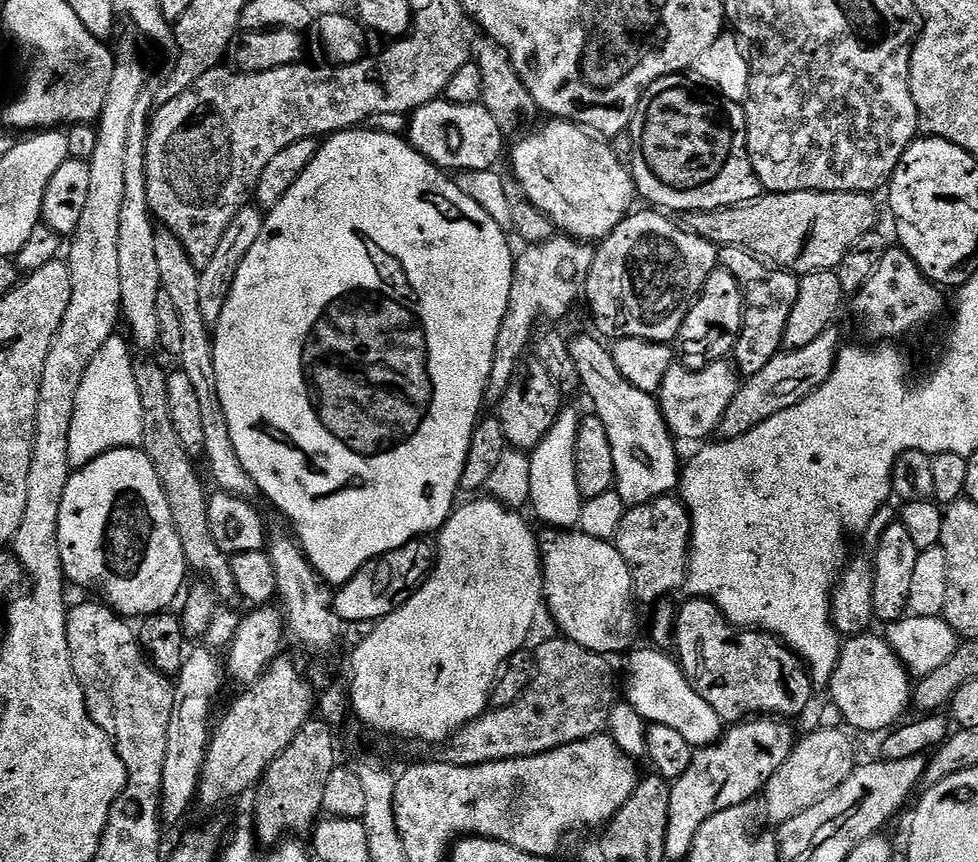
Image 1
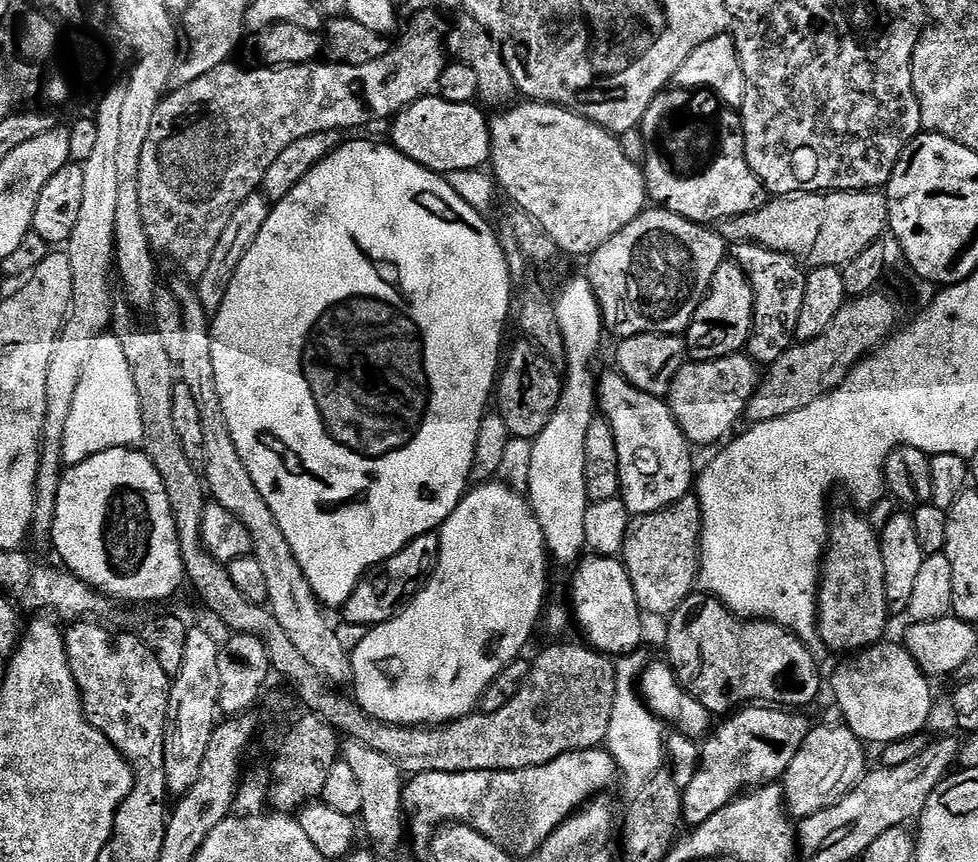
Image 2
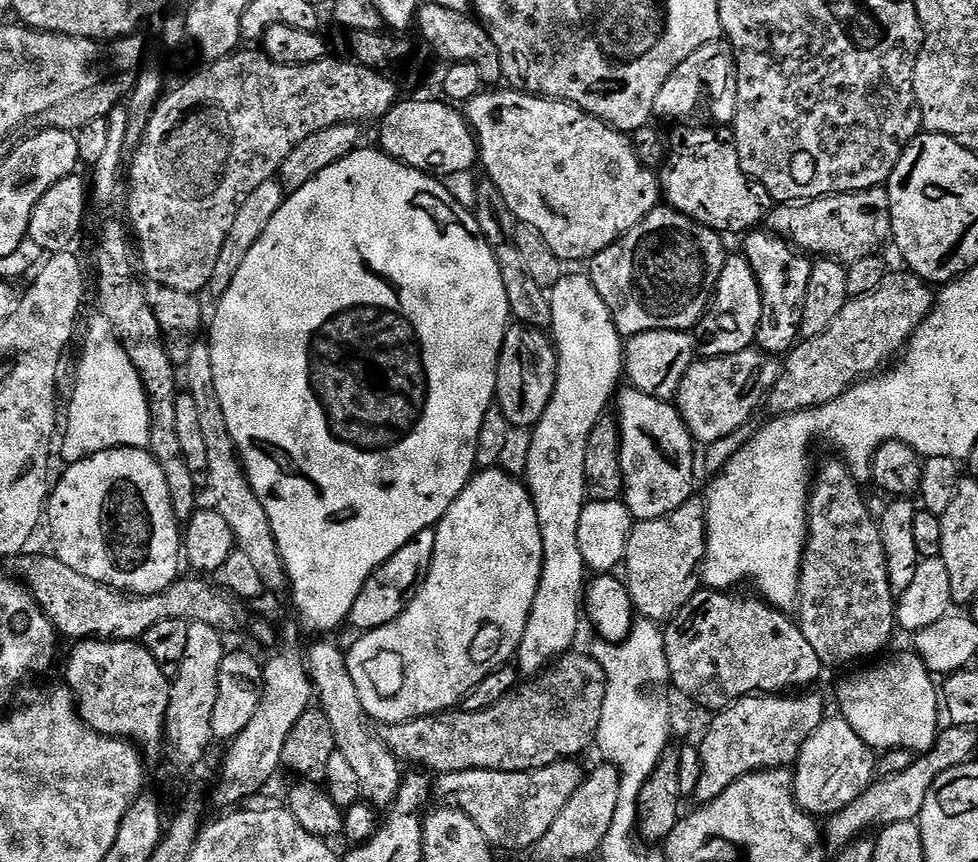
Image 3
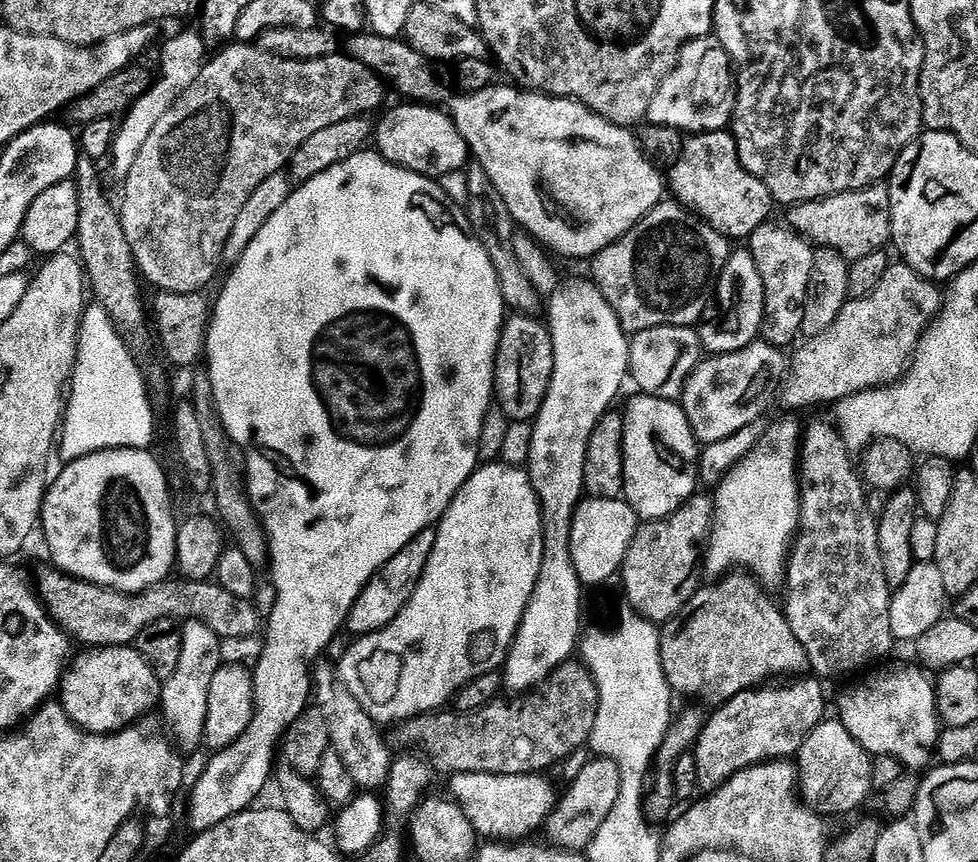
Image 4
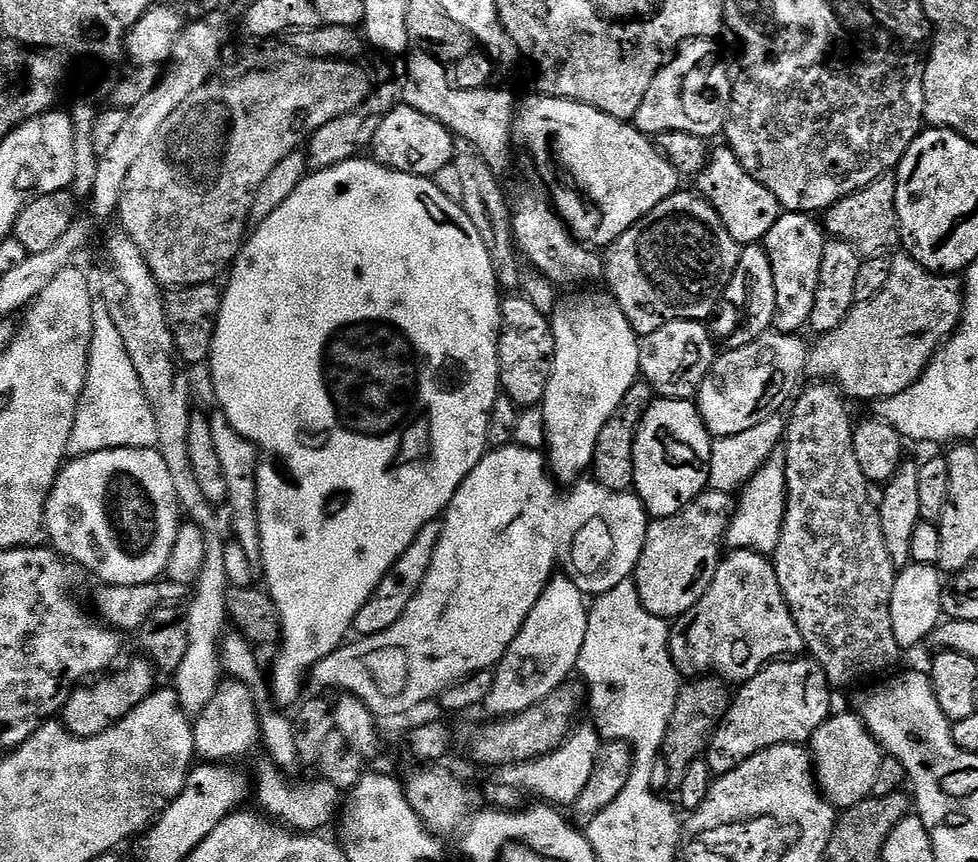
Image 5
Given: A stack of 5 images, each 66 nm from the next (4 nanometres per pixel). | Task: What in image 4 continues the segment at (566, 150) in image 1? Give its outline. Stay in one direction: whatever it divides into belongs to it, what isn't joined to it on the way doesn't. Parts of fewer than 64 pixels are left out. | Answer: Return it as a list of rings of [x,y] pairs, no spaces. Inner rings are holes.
[[[493,86],[471,94],[453,95],[446,105],[447,111],[450,113],[453,122],[458,126],[462,138],[468,144],[468,151],[474,157],[475,163],[480,164],[486,170],[486,174],[490,176],[490,181],[492,181],[498,193],[501,194],[503,202],[506,202],[506,209],[509,210],[515,223],[524,232],[535,237],[553,253],[556,251],[568,260],[584,260],[587,256],[595,258],[602,250],[606,250],[606,246],[610,246],[616,240],[621,240],[651,208],[656,207],[665,199],[665,177],[664,180],[660,177],[659,170],[655,168],[657,165],[653,163],[648,153],[640,147],[640,141],[638,141],[635,131],[620,128],[618,125],[610,123],[606,118],[600,117],[597,113],[592,112],[591,108],[575,99],[549,96],[543,92],[525,91],[519,86],[511,87],[499,88],[499,86]]]

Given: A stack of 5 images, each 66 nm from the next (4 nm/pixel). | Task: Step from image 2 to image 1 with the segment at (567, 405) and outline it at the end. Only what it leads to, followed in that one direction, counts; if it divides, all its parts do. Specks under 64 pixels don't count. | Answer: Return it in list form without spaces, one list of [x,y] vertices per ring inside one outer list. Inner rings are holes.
[[[563,409],[546,438],[530,454],[531,507],[544,523],[556,530],[570,530],[580,523],[584,499],[578,490],[577,460],[574,458],[580,422],[579,414]]]

